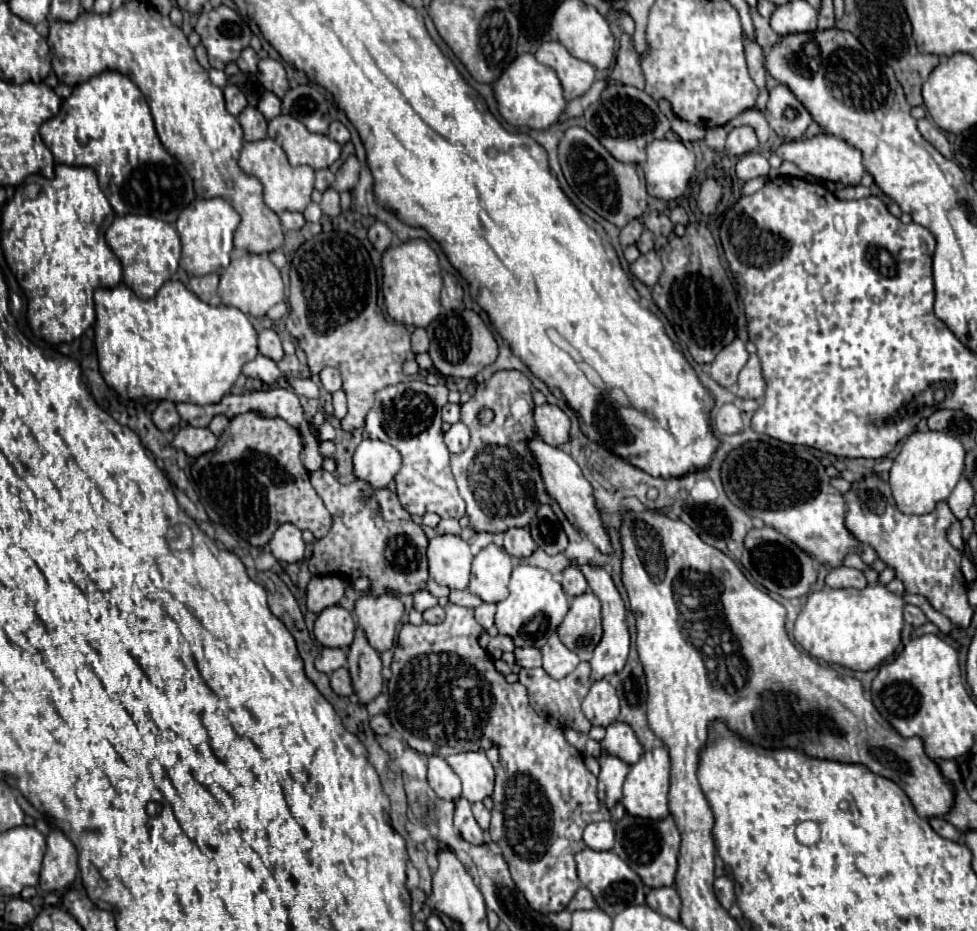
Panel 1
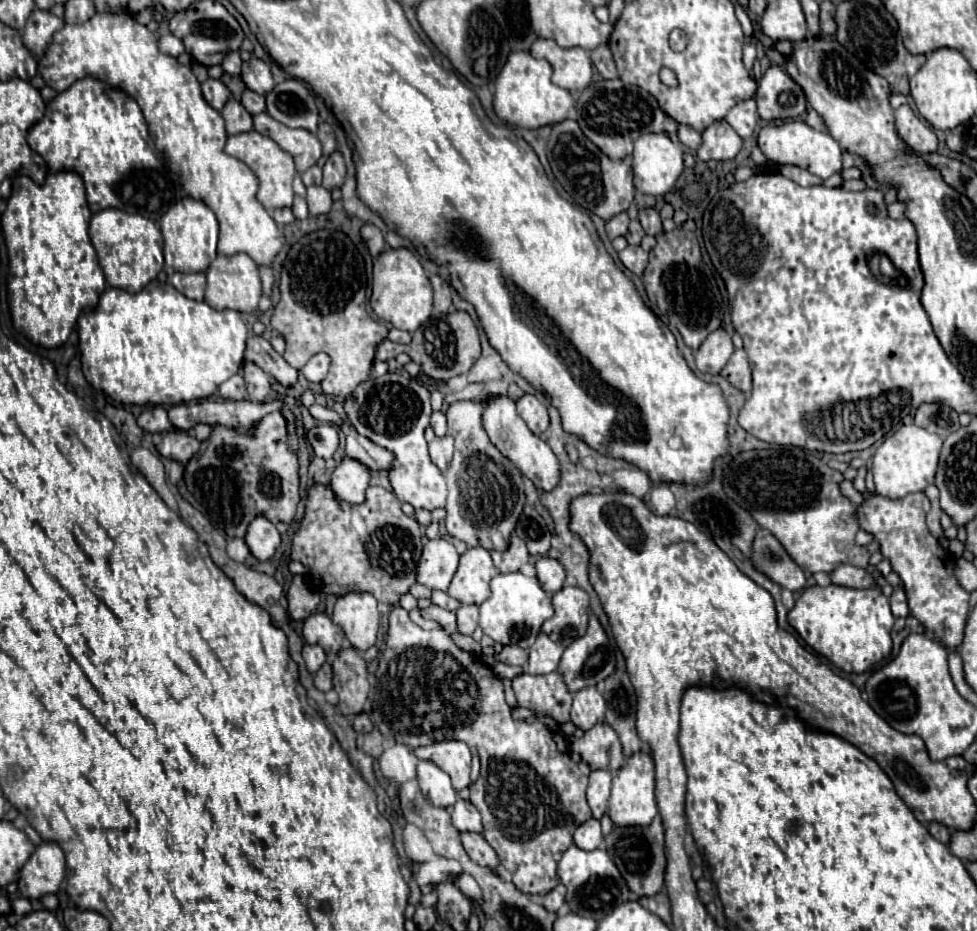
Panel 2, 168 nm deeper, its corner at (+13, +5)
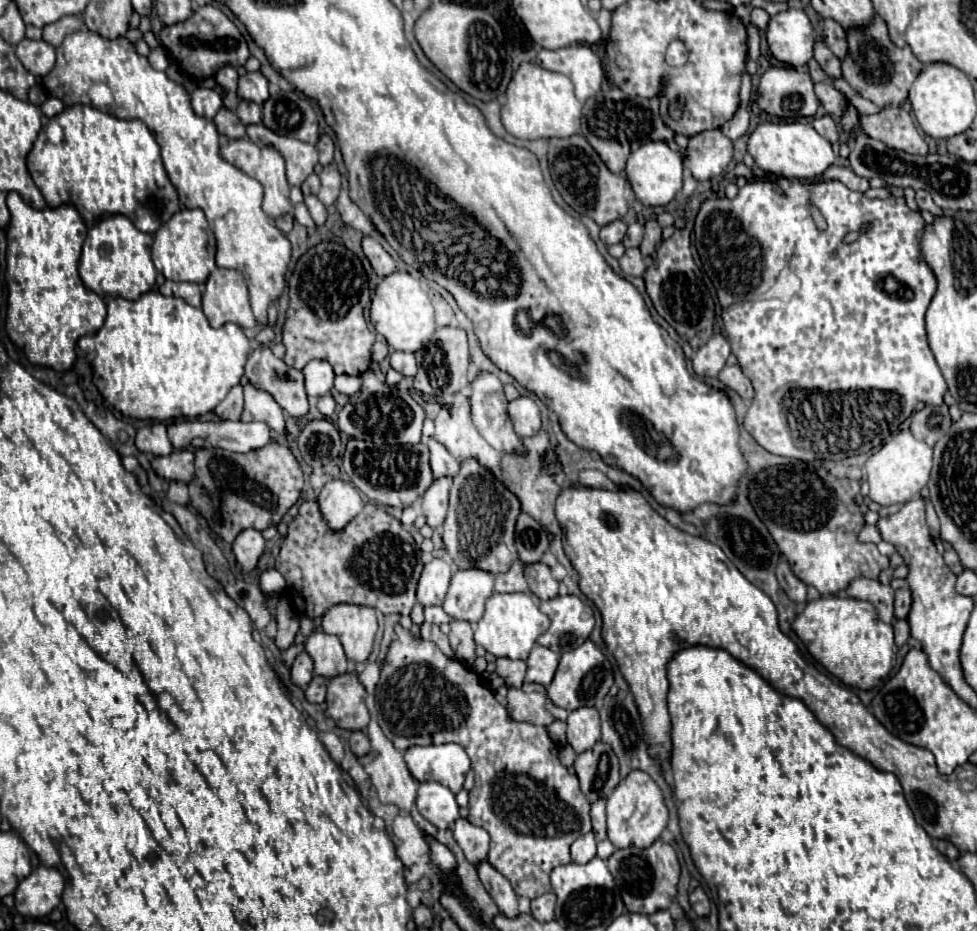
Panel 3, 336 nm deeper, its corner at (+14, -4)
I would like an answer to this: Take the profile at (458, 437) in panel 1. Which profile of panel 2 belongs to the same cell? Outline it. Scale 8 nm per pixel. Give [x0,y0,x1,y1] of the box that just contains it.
[429,435,453,473]

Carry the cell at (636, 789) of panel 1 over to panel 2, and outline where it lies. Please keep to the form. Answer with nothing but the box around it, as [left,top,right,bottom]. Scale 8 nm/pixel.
[609,753,657,827]

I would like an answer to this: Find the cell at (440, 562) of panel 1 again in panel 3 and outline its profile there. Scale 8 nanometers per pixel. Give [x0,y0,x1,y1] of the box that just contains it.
[418,558,452,606]

